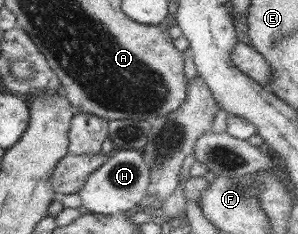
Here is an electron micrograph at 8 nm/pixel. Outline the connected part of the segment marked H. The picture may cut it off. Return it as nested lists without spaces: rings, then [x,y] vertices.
[[[122,149],[112,152],[109,159],[87,178],[77,194],[82,200],[82,207],[91,214],[125,215],[133,212],[135,206],[146,198],[149,186],[149,168],[143,161],[143,155],[138,150]]]

